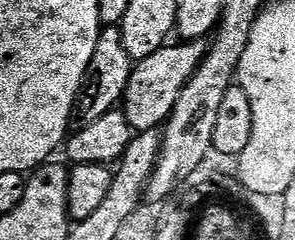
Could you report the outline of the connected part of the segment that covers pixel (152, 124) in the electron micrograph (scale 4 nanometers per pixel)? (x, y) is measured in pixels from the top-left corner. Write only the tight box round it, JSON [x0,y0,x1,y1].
[120,39,207,132]

